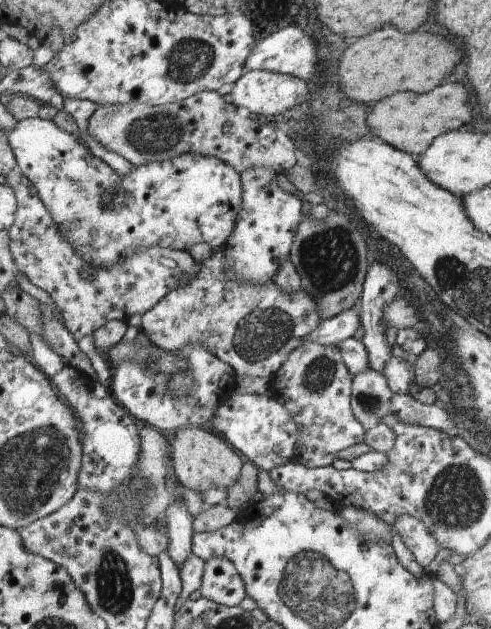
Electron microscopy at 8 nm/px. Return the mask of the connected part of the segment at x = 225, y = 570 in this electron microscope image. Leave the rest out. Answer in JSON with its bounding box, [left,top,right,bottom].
[202,555,248,607]

